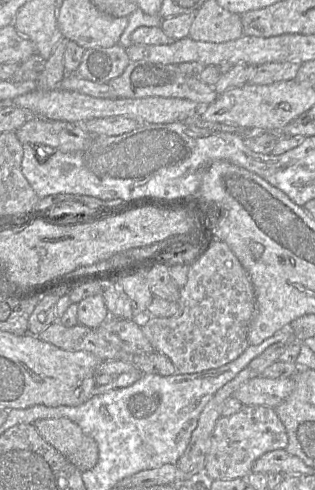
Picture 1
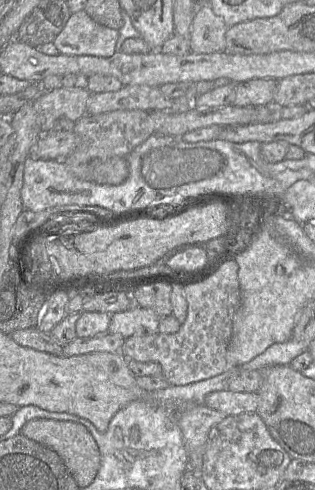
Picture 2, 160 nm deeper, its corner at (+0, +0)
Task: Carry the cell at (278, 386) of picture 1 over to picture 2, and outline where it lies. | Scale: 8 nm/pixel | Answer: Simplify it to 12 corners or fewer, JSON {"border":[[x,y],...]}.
{"border":[[222,390],[203,404],[227,416],[256,412],[257,392]]}

